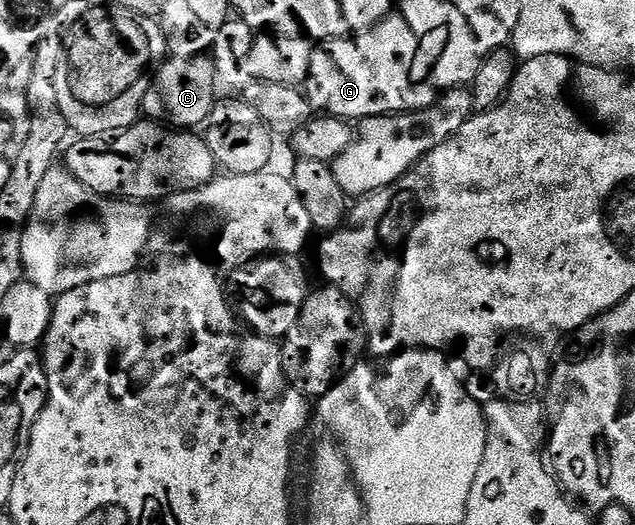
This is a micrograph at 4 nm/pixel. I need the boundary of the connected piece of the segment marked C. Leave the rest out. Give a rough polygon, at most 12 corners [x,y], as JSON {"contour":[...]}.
{"contour":[[166,58],[144,114],[173,129],[208,123],[217,64]]}

